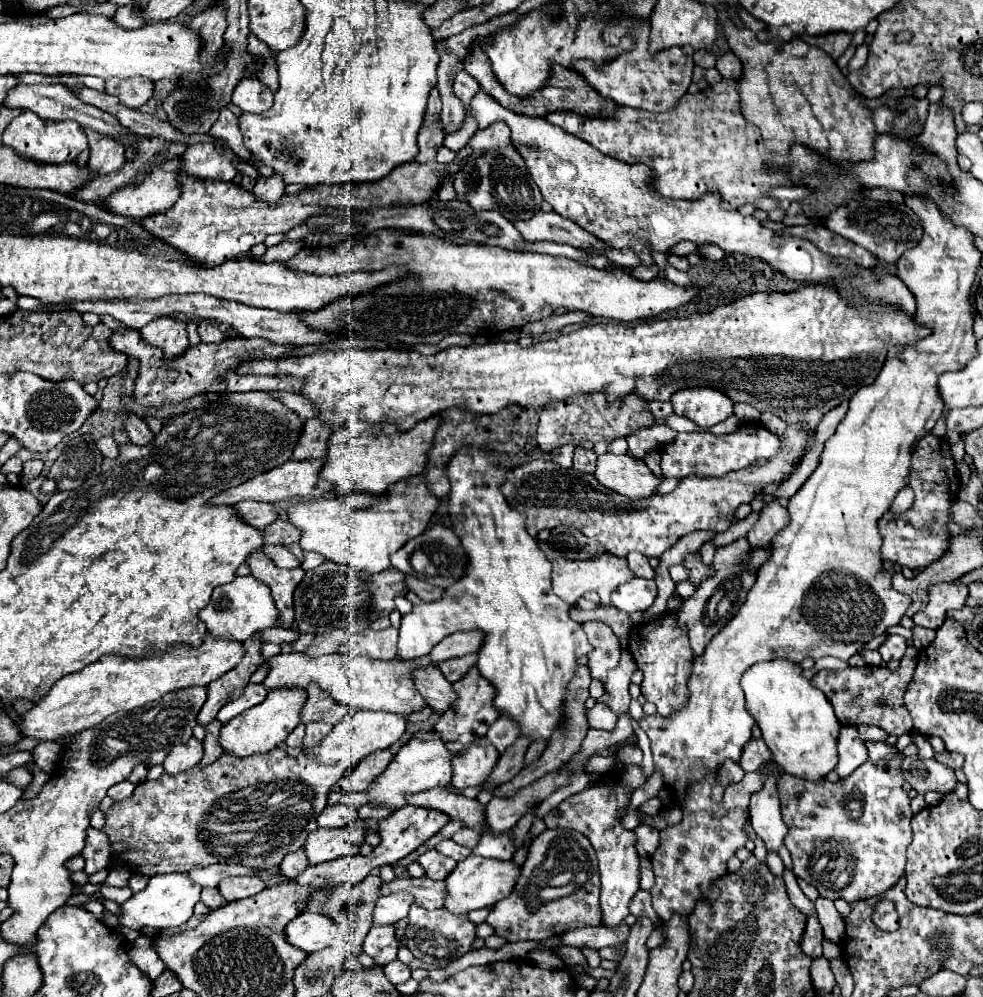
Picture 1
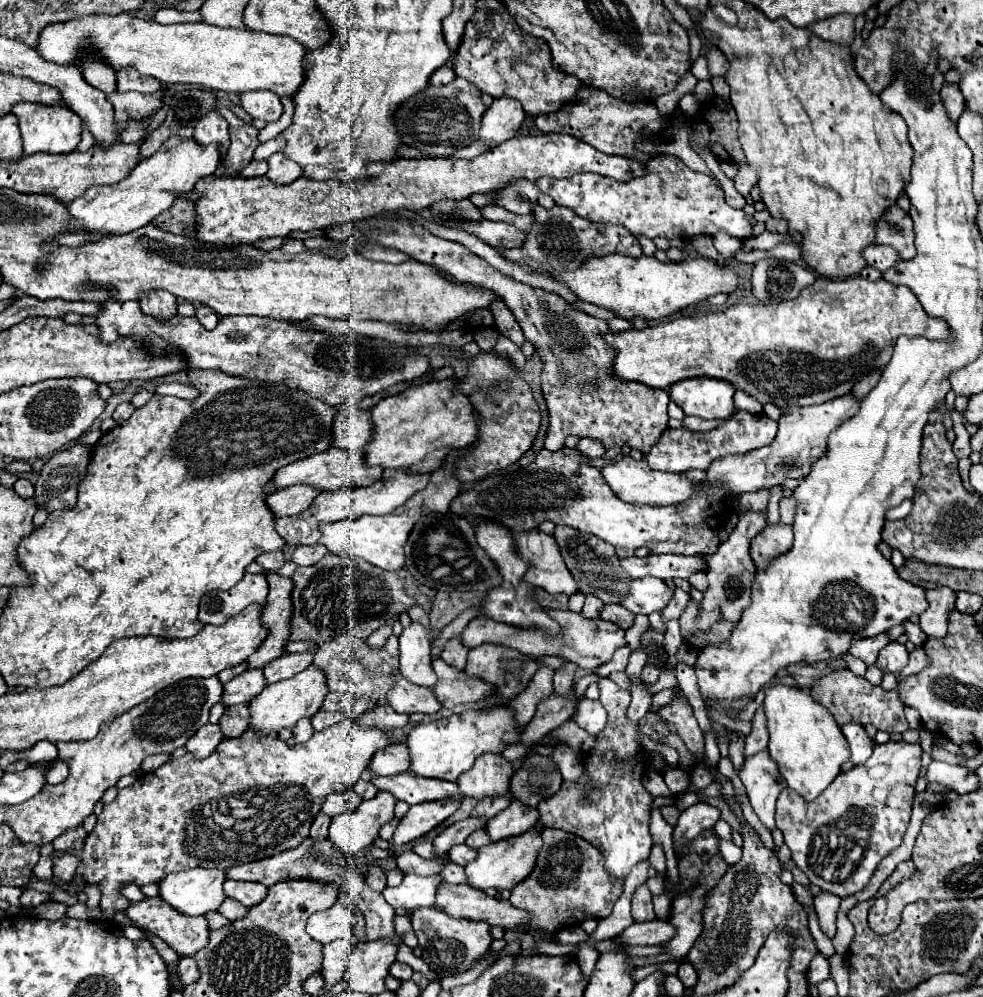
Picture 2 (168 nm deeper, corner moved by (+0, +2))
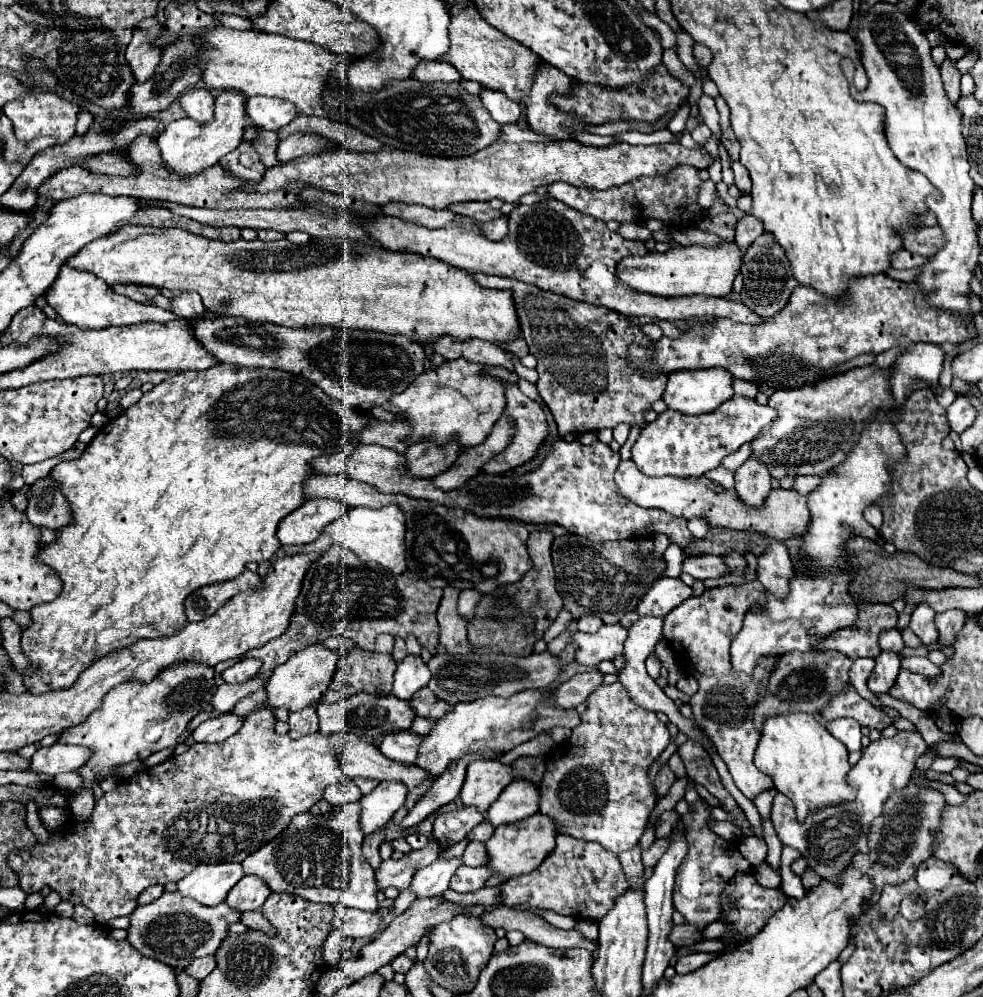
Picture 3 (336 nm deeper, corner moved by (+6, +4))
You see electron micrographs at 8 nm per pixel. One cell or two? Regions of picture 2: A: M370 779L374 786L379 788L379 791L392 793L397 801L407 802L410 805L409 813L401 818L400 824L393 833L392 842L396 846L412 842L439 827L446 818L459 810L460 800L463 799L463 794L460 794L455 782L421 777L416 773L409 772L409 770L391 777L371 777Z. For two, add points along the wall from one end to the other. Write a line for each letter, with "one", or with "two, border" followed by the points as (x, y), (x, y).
A: two, border (459, 800), (448, 797), (444, 800), (422, 801), (410, 805)

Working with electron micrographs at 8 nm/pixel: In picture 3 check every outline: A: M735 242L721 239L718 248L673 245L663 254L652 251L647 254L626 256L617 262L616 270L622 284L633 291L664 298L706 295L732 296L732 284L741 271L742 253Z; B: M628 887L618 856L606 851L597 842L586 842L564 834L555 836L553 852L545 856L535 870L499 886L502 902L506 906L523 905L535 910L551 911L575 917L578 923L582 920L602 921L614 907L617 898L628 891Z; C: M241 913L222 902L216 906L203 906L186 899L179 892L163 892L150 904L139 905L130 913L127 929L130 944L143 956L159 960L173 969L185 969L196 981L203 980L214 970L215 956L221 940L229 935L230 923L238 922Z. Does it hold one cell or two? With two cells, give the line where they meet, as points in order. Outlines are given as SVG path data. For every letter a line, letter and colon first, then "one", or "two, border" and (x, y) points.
A: one
B: one
C: two, border (212, 955), (194, 957), (185, 968)

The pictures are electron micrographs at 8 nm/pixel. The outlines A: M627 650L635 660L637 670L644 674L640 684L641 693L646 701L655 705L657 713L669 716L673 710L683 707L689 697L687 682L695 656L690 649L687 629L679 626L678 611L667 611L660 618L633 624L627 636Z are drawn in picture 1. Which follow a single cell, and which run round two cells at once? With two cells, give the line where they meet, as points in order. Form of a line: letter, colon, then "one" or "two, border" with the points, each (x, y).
A: one

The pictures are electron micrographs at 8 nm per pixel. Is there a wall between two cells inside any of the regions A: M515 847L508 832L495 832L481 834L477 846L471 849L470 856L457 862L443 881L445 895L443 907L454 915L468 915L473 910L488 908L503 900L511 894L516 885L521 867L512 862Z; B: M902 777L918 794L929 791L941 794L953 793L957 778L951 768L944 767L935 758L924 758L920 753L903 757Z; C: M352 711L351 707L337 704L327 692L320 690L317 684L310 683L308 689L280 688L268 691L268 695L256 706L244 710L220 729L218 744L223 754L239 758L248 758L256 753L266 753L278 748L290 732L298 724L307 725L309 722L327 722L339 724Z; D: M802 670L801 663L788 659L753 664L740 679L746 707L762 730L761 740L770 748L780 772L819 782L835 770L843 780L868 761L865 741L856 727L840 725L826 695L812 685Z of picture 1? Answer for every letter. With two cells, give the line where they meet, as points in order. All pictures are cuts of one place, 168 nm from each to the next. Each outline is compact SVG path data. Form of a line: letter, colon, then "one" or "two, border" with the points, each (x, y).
A: two, border (471, 853), (492, 857), (496, 860), (510, 859)
B: one
C: two, border (306, 689), (305, 702), (299, 713), (301, 722)
D: two, border (841, 725), (836, 739), (837, 757), (833, 769)

